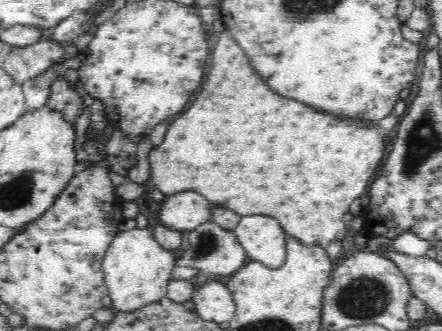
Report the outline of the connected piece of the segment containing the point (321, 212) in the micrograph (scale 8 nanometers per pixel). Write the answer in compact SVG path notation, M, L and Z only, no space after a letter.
M229 30L221 31L217 35L217 45L213 49L213 65L205 77L205 83L201 85L199 93L195 95L191 107L187 107L177 119L172 119L165 133L165 139L159 147L149 153L149 175L148 180L156 185L163 194L172 194L177 190L195 190L206 197L211 204L221 205L226 209L235 211L240 217L243 215L255 215L255 213L265 213L281 224L287 235L293 236L305 245L319 245L326 247L330 239L341 238L344 240L348 231L342 218L350 209L350 204L354 199L365 194L365 185L369 183L371 175L375 173L379 161L385 155L385 137L379 133L378 124L373 124L369 120L361 120L355 116L345 117L345 115L333 115L327 111L319 111L311 105L303 105L299 101L281 97L275 93L269 85L265 85L263 77L251 67L245 50L231 37Z

